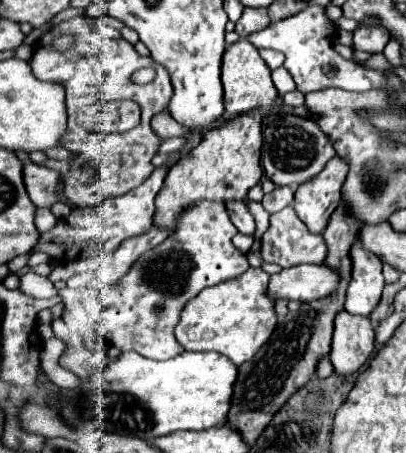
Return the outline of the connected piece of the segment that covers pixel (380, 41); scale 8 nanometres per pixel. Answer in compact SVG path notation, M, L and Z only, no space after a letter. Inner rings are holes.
M359 28L353 32L353 50L363 50L369 54L383 52L389 42L389 34L383 28Z

